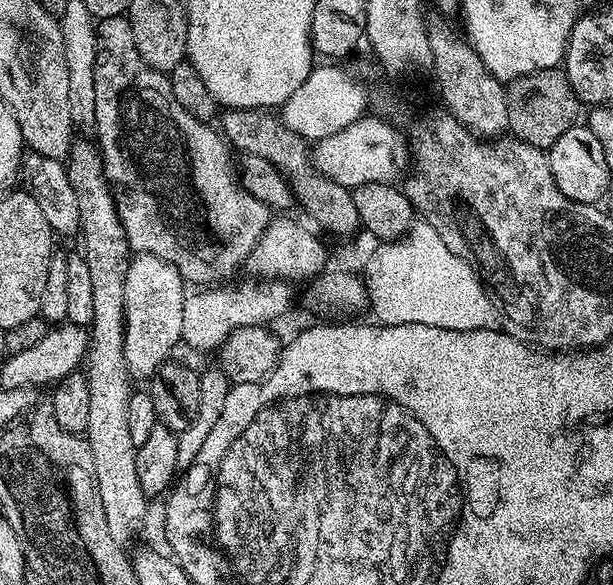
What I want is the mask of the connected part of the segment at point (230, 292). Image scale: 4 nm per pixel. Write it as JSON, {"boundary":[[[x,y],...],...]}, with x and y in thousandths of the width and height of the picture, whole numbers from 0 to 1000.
{"boundary":[[[440,477],[437,480],[413,480],[413,485],[403,491],[374,491],[380,487],[367,487],[359,494],[321,494],[315,499],[303,503],[302,520],[299,521],[299,566],[297,566],[297,581],[300,591],[316,593],[321,600],[347,600],[352,602],[359,595],[361,588],[367,585],[370,574],[374,574],[378,566],[390,562],[392,559],[431,559],[434,556],[444,554],[444,545],[452,545],[457,538],[465,538],[471,532],[471,523],[478,518],[478,497],[470,482],[463,477]]]}

